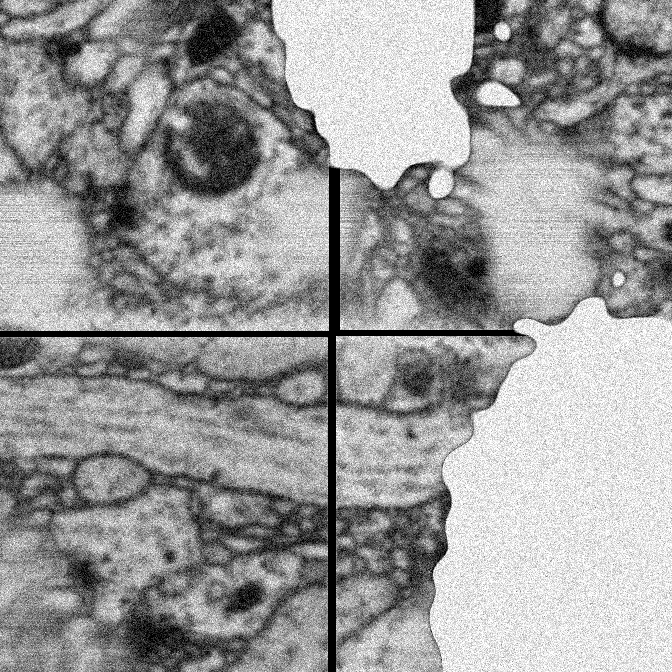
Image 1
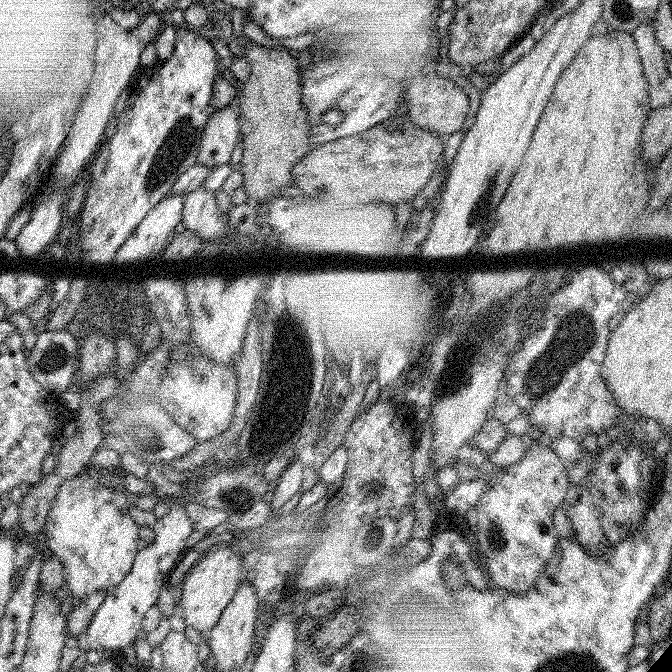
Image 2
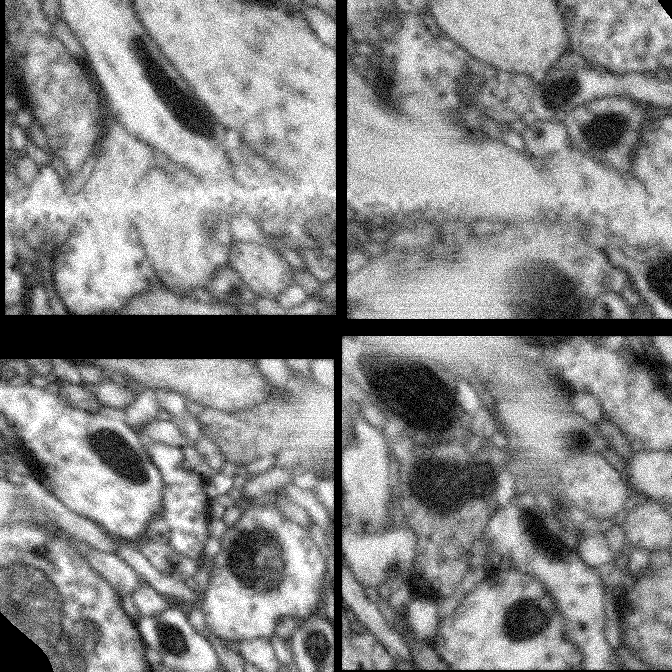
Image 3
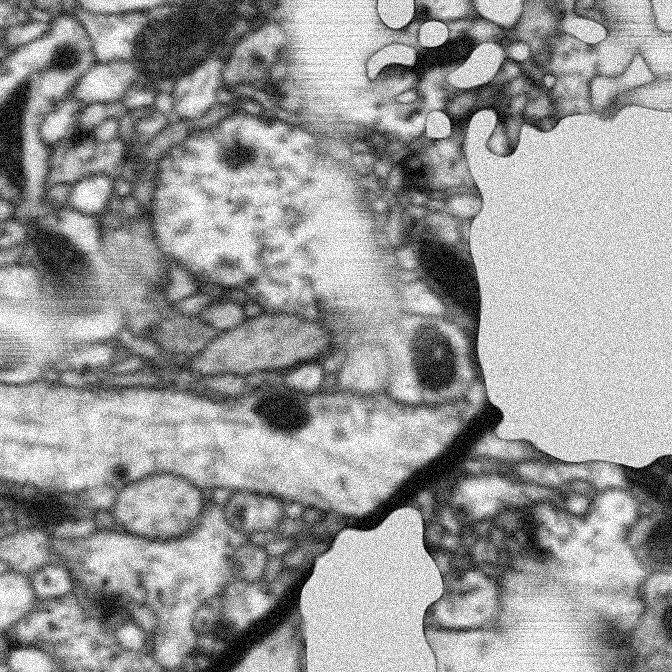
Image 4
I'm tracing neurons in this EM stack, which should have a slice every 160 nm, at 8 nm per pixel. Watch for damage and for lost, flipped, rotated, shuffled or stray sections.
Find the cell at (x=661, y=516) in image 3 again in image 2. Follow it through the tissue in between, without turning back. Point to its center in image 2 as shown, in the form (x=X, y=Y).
(x=180, y=658)

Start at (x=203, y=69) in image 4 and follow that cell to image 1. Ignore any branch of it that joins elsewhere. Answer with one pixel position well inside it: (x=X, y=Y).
(x=148, y=97)

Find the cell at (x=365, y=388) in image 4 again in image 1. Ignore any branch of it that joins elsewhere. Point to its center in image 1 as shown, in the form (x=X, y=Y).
(x=363, y=374)

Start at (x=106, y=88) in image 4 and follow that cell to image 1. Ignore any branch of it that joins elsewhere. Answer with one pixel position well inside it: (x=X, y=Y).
(x=92, y=62)

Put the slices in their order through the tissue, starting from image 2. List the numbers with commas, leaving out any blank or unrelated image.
2, 3, 1, 4

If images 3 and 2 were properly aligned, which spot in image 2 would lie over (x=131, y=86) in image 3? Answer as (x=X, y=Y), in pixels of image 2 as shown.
(x=511, y=93)

